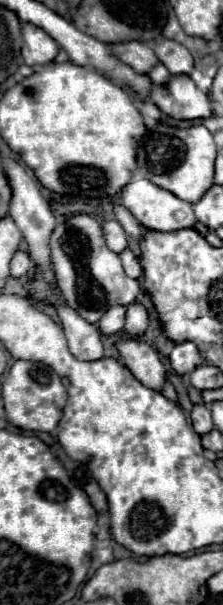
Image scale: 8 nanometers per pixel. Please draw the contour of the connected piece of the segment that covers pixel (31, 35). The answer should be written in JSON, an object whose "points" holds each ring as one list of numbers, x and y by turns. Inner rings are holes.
{"points":[[24,24,22,26,22,36,24,36,24,48,22,56,28,66,40,66,48,64,56,58,58,54,58,44,52,36,48,36,42,28,34,24]]}

